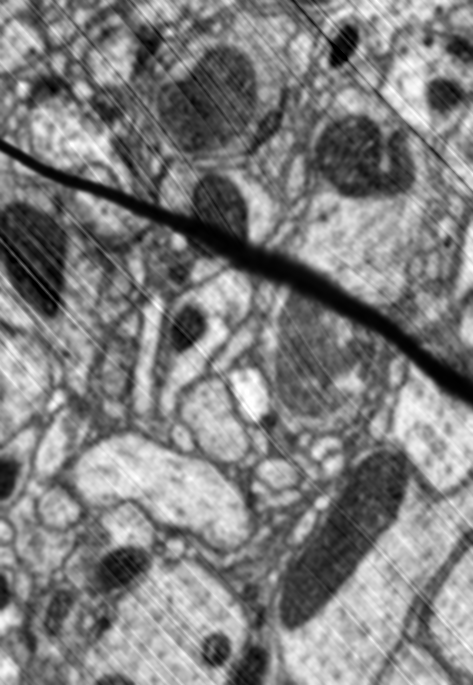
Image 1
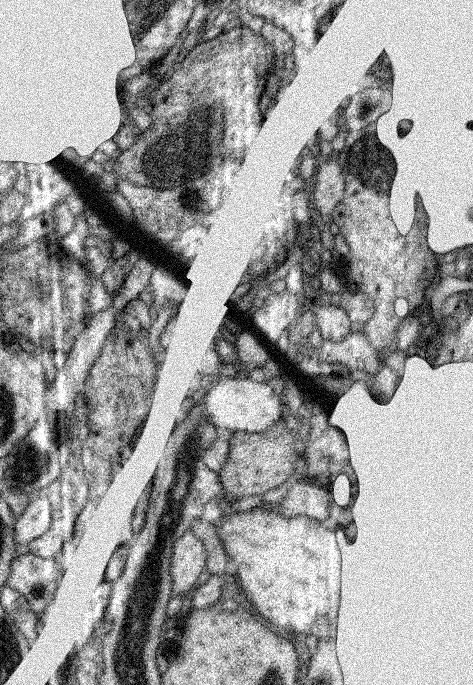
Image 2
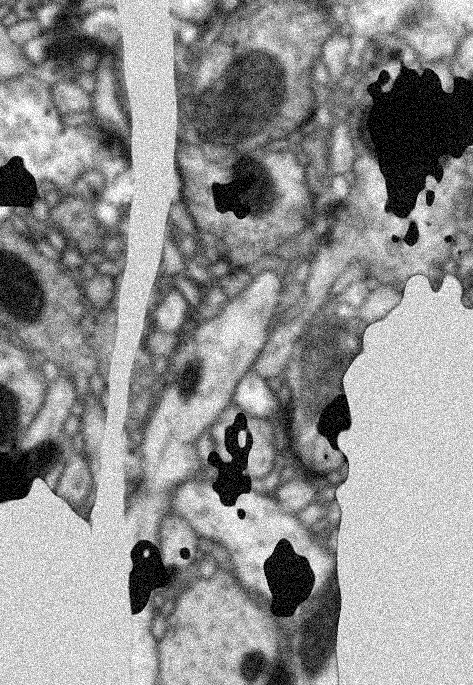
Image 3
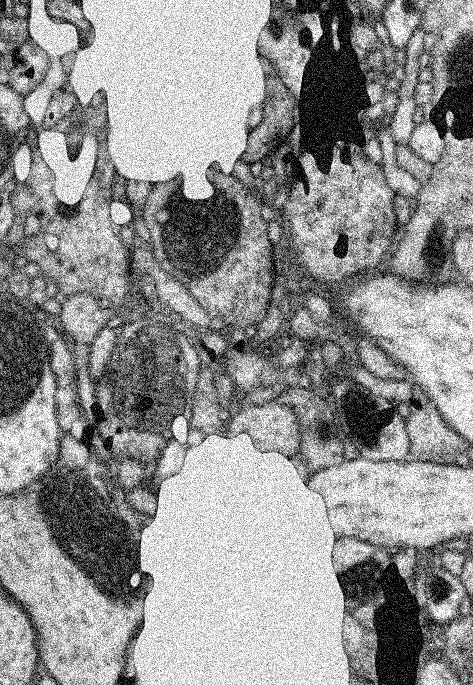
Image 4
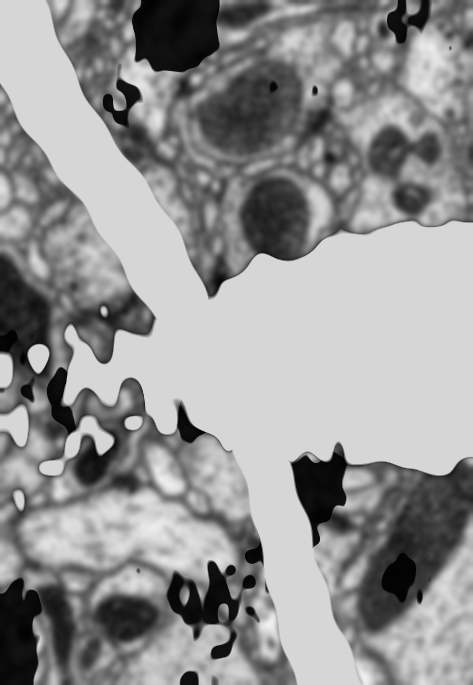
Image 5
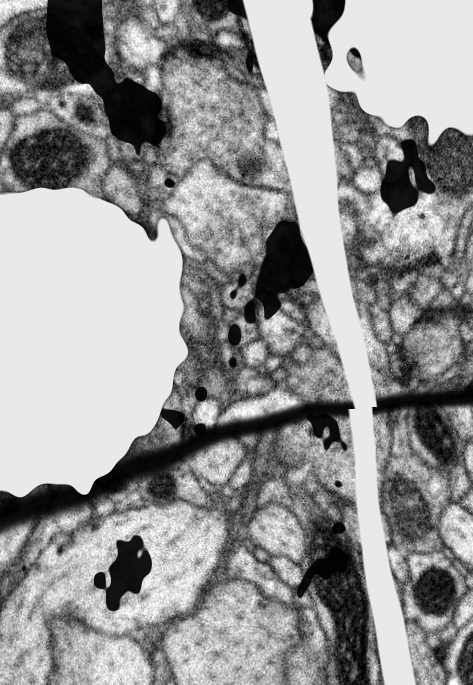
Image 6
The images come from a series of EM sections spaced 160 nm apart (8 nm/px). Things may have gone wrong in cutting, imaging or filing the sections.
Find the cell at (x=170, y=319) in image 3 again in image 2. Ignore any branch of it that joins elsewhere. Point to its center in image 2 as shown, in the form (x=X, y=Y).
(x=168, y=287)

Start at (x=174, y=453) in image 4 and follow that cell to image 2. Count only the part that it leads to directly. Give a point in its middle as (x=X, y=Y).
(x=234, y=403)

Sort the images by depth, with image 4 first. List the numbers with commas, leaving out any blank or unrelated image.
4, 5, 1, 3, 2, 6

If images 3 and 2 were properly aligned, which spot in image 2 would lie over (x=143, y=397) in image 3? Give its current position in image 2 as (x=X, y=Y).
(x=139, y=407)

